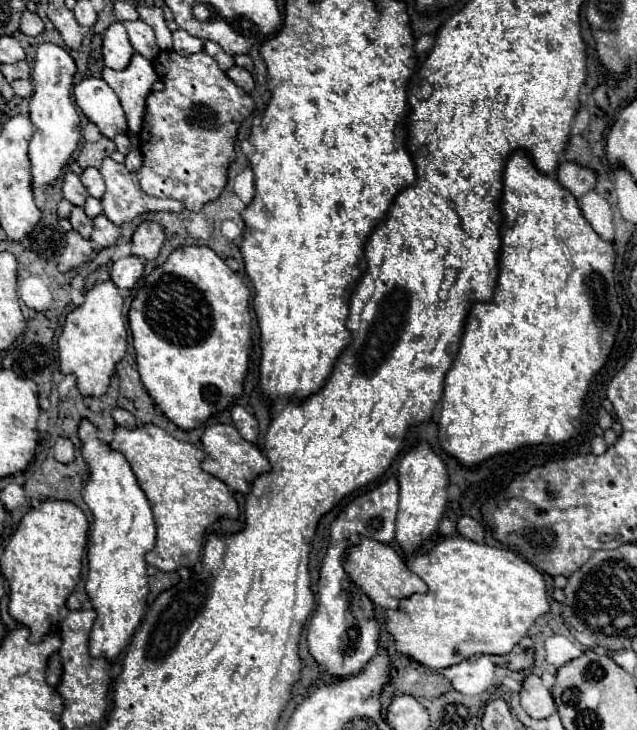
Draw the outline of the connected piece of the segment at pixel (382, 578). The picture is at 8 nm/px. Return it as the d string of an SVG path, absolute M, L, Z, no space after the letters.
M362 538L362 542L358 546L352 546L348 550L348 560L346 560L344 568L350 574L350 578L370 596L370 600L378 608L384 608L384 610L398 610L402 598L428 592L428 586L424 584L424 580L418 578L404 564L404 558L400 558L400 554L392 546L380 544L370 538Z

